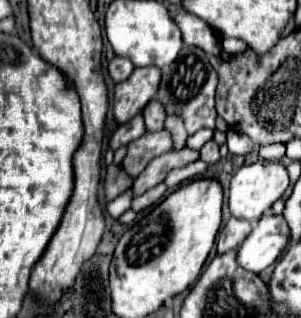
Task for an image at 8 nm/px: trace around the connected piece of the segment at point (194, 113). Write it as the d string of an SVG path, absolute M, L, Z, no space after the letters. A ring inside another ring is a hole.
M184 47L180 51L176 63L170 63L162 71L162 81L156 91L156 101L160 101L166 109L166 115L178 115L184 121L188 135L196 133L198 129L214 129L216 109L214 109L214 91L216 91L216 71L208 63L208 55L198 47Z

